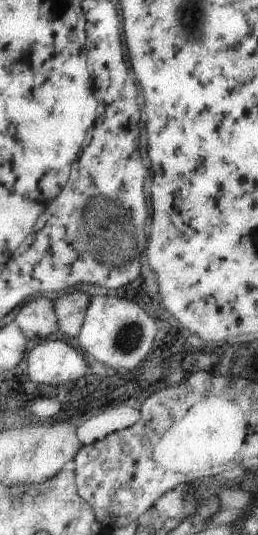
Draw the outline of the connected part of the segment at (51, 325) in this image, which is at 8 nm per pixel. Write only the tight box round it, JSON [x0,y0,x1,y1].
[16,298,57,340]

